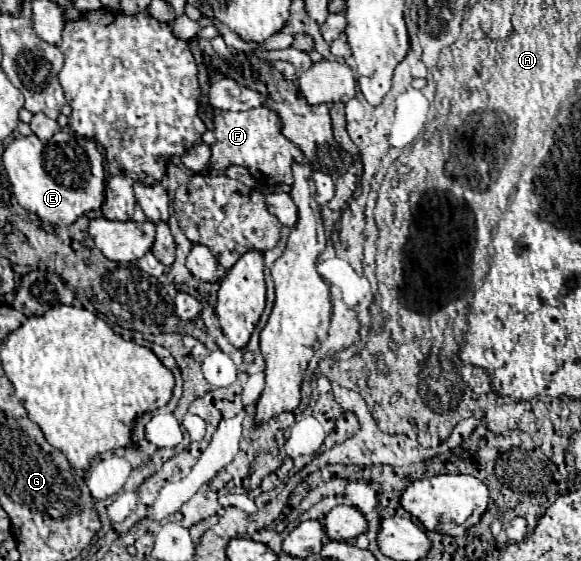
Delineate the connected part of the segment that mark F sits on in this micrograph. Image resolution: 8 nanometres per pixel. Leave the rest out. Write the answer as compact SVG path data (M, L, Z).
M266 106L260 108L252 108L246 112L224 112L224 110L216 110L214 112L214 134L216 134L216 142L212 144L212 158L210 164L216 170L226 170L230 164L238 164L248 168L248 172L262 184L292 184L292 162L304 162L302 152L298 150L298 146L294 142L290 142L280 130L282 130L282 122L278 118L278 114Z

